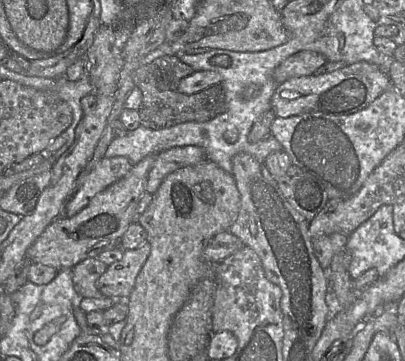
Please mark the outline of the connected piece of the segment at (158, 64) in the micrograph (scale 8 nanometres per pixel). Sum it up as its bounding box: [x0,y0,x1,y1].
[135,55,225,130]

